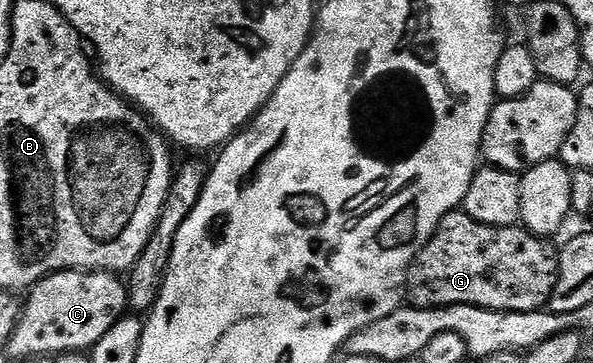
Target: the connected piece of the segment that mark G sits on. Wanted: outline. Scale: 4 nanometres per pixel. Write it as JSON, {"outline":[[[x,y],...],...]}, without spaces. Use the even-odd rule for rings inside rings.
{"outline":[[[456,209],[451,214],[445,214],[440,220],[438,229],[426,241],[424,247],[414,260],[414,265],[410,268],[410,277],[408,279],[408,298],[410,298],[415,307],[423,310],[431,310],[433,306],[479,306],[485,310],[507,310],[508,312],[532,312],[533,310],[541,310],[549,303],[552,292],[556,288],[556,280],[558,279],[558,255],[557,249],[550,247],[551,243],[545,238],[538,238],[535,234],[531,234],[529,230],[521,225],[512,226],[489,226],[488,224],[480,224],[476,220],[472,220],[472,216],[468,216],[461,209]]]}

